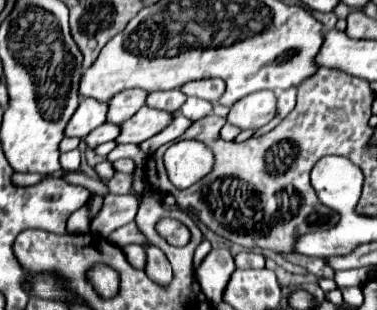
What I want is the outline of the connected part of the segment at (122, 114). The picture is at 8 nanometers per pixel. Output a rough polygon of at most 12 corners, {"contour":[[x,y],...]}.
{"contour":[[125,89],[113,95],[107,123],[119,125],[143,107],[147,91]]}

